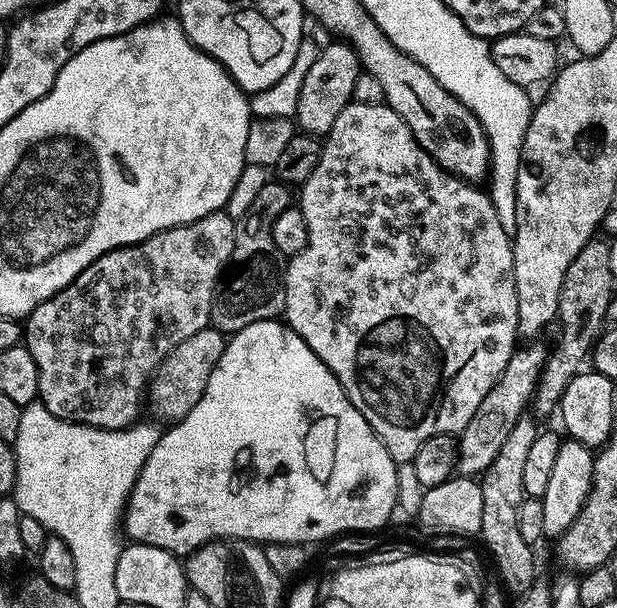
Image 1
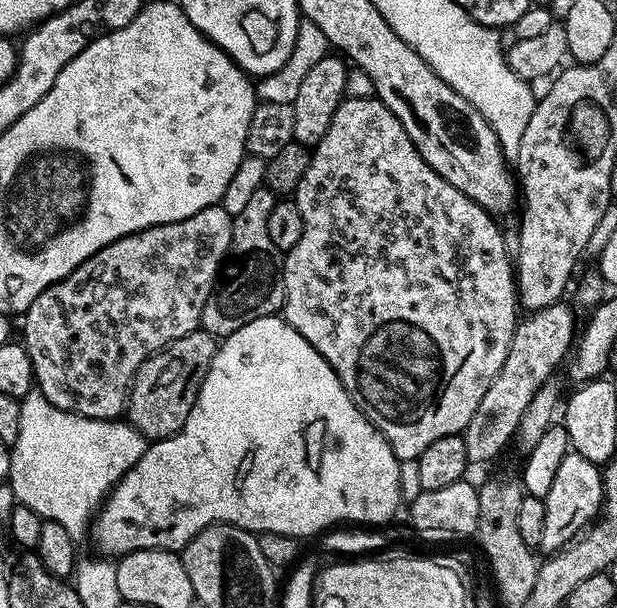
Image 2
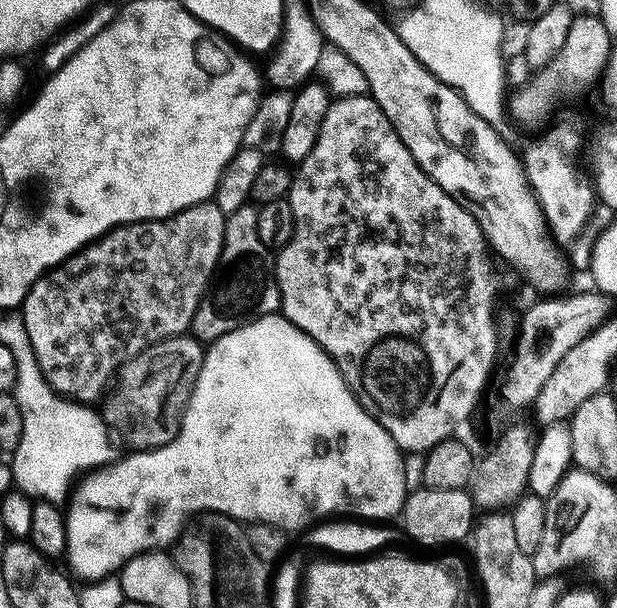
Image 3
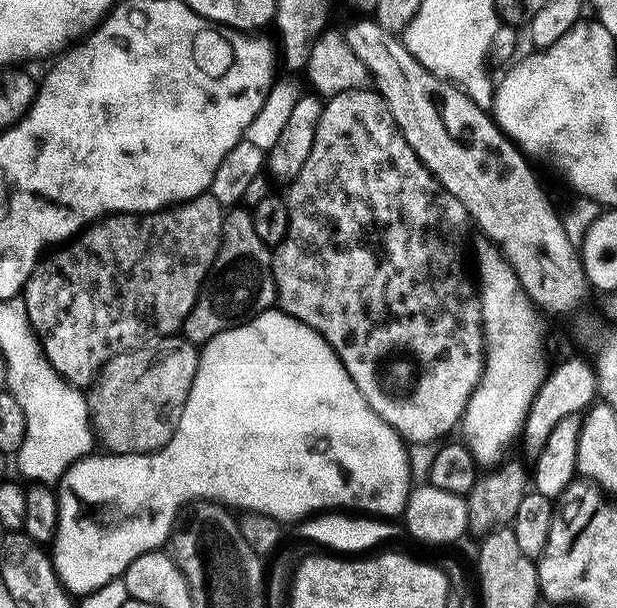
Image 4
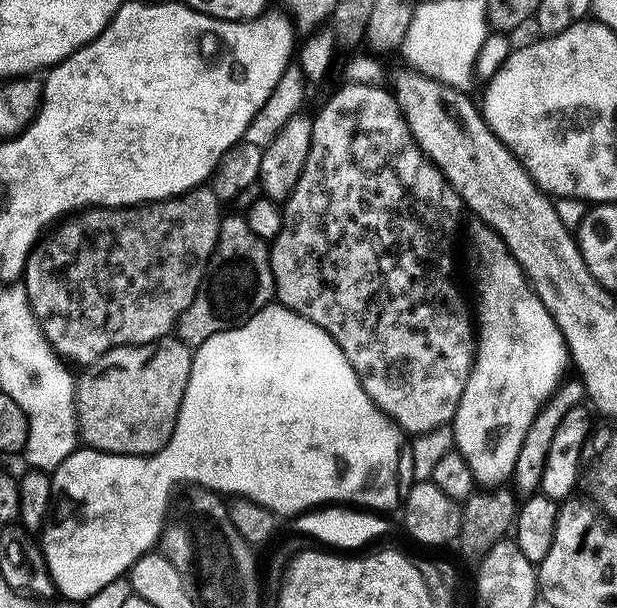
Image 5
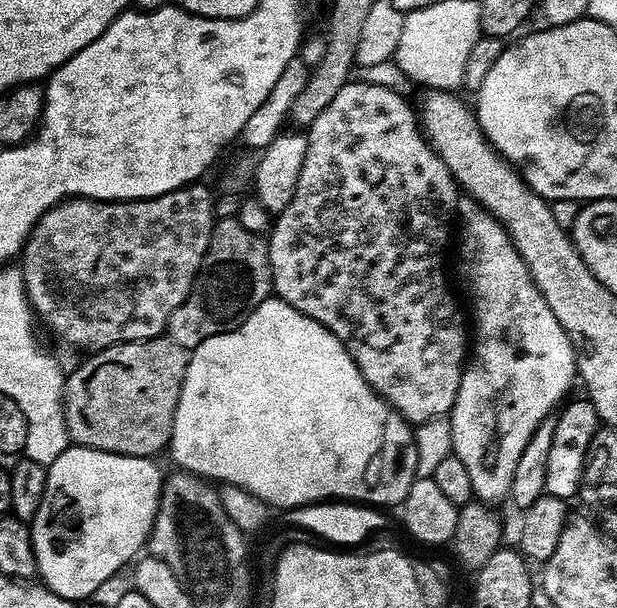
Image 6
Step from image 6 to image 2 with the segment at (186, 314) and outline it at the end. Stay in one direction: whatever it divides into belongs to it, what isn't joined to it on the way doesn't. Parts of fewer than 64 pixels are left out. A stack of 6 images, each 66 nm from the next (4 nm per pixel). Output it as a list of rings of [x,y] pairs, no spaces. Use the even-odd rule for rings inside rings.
[[[260,187],[251,195],[247,205],[232,218],[232,245],[228,247],[228,254],[219,276],[216,277],[216,284],[212,287],[210,298],[200,315],[200,328],[214,337],[223,338],[234,334],[234,330],[242,330],[246,322],[275,316],[284,307],[284,262],[281,252],[270,238],[269,229],[270,210],[274,210],[277,199],[276,193],[268,187]]]

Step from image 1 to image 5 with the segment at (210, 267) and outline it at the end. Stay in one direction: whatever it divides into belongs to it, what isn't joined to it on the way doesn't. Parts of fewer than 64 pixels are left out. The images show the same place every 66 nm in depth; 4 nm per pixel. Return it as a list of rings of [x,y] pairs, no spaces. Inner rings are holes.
[[[201,186],[191,188],[182,196],[172,196],[169,200],[154,200],[151,204],[137,204],[131,208],[92,208],[63,223],[58,232],[53,231],[45,235],[28,255],[28,261],[24,264],[22,285],[28,295],[28,304],[32,308],[32,313],[36,316],[36,323],[40,326],[40,335],[48,341],[48,347],[61,361],[69,365],[87,366],[115,348],[134,344],[155,344],[156,341],[165,339],[175,329],[178,318],[186,310],[186,306],[194,302],[194,294],[198,294],[198,286],[202,282],[204,271],[208,269],[212,251],[218,242],[218,230],[222,219],[220,208],[222,202],[212,192],[211,187]]]

